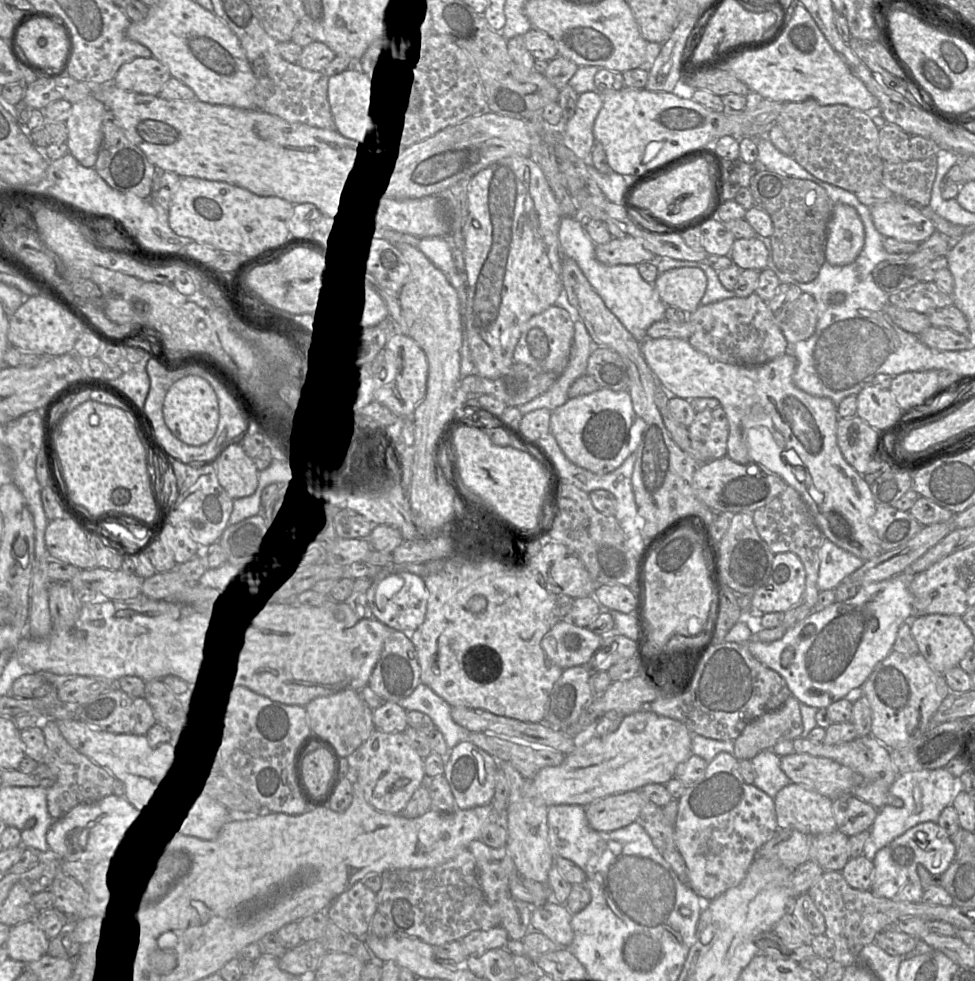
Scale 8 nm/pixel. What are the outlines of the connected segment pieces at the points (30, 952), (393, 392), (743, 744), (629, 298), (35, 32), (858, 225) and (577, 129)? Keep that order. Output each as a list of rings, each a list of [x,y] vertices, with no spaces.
[[[33,920],[10,927],[5,948],[9,958],[28,964],[47,954],[50,940]]]
[[[397,333],[383,354],[384,383],[377,404],[384,405],[400,417],[412,417],[417,405],[425,398],[428,380],[428,360],[423,349],[407,334]]]
[[[791,695],[777,710],[751,721],[734,741],[734,756],[739,761],[752,760],[763,750],[770,750],[784,740],[795,740],[803,731],[800,702]]]
[[[580,214],[579,218],[562,217],[559,225],[558,239],[563,257],[576,261],[579,268],[601,297],[606,307],[618,318],[622,325],[632,336],[641,342],[647,338],[648,328],[656,321],[665,317],[666,304],[661,300],[654,286],[646,282],[635,265],[608,266],[596,259],[596,245],[584,233],[586,216]]]
[[[35,17],[24,23],[17,42],[28,59],[51,69],[59,68],[65,55],[63,31],[44,18]]]
[[[844,203],[834,204],[827,227],[826,262],[833,266],[851,264],[864,243],[864,225],[856,209]]]
[[[582,93],[578,96],[574,115],[563,122],[562,143],[582,161],[589,161],[595,144],[593,125],[602,104],[601,93]]]

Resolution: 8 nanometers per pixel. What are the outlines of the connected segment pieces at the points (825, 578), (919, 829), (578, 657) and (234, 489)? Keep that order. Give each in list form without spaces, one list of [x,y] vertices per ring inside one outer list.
[[[823,539],[819,550],[820,566],[817,587],[819,591],[836,587],[865,561],[852,553],[838,547],[829,539]]]
[[[932,821],[919,823],[876,853],[870,891],[875,896],[894,901],[921,902],[924,889],[917,873],[917,866],[923,865],[930,874],[942,874],[954,856],[955,846],[951,836],[942,827]]]
[[[559,619],[541,641],[548,660],[563,670],[587,664],[601,644],[600,635],[576,626],[570,619]]]
[[[231,443],[214,464],[221,487],[233,500],[251,496],[258,487],[259,471],[240,443]]]

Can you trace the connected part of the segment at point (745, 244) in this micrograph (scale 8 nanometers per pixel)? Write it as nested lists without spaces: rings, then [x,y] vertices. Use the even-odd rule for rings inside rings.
[[[757,237],[735,239],[729,256],[733,264],[737,265],[741,270],[754,269],[762,271],[767,268],[767,249]]]

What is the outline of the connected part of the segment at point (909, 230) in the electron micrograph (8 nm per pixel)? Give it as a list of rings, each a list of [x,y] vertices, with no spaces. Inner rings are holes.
[[[907,201],[877,203],[870,207],[870,213],[876,230],[884,238],[920,244],[937,231],[918,206]]]

